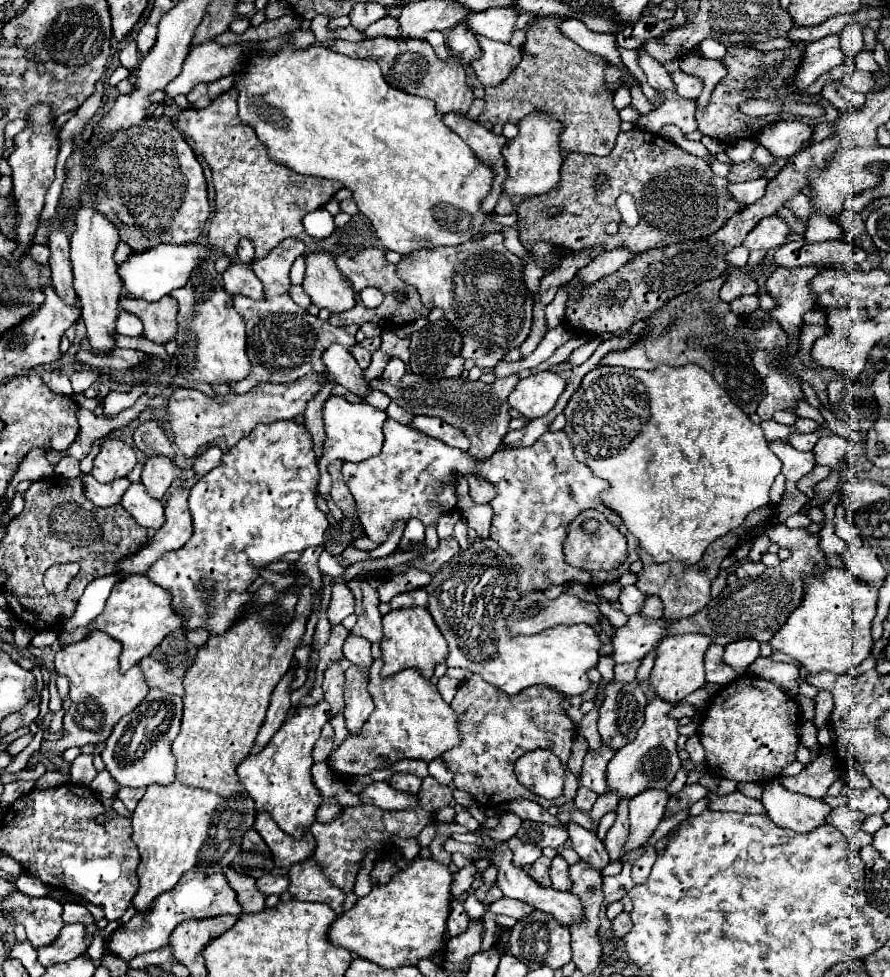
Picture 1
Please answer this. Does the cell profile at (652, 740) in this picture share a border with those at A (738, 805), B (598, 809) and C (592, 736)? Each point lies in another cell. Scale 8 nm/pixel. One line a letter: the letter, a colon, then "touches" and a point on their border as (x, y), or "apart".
A: apart
B: touches (616, 791)
C: apart

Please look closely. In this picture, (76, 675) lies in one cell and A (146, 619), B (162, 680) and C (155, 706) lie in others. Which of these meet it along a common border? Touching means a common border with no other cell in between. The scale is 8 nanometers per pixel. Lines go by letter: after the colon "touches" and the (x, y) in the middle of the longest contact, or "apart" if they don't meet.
A: touches (109, 636)
B: touches (144, 675)
C: touches (127, 713)

